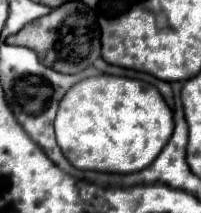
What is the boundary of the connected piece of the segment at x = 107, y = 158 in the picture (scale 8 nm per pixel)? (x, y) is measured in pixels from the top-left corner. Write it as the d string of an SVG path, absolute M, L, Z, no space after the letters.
M92 76L74 84L60 102L56 140L78 170L132 174L148 168L174 132L172 110L156 86L124 76Z

